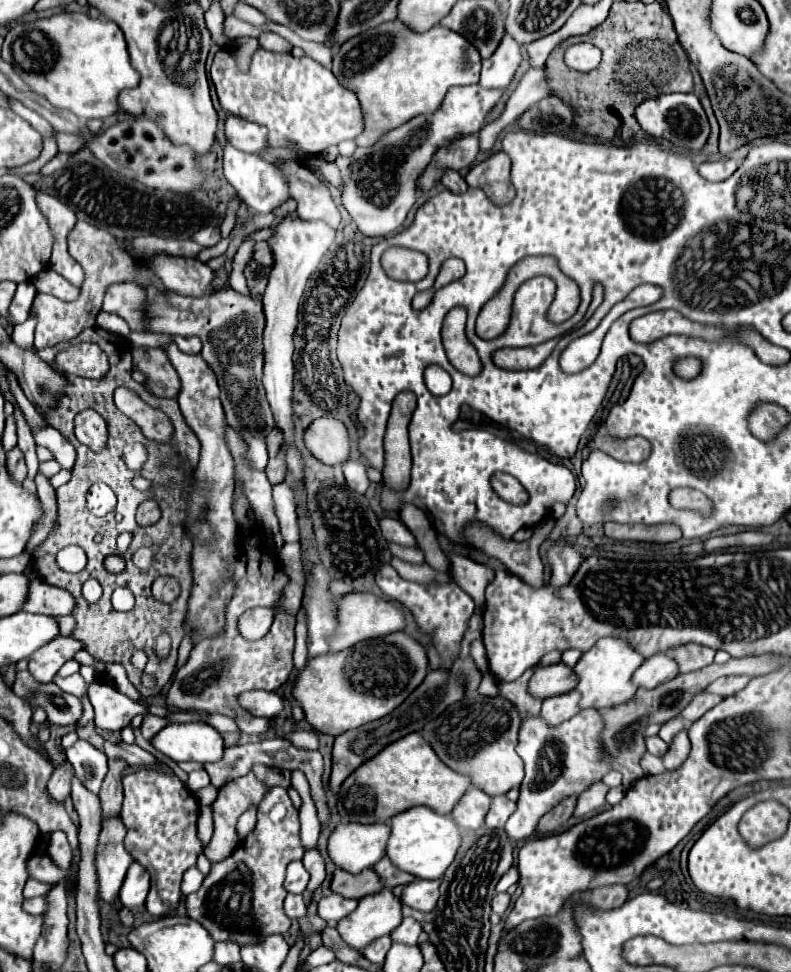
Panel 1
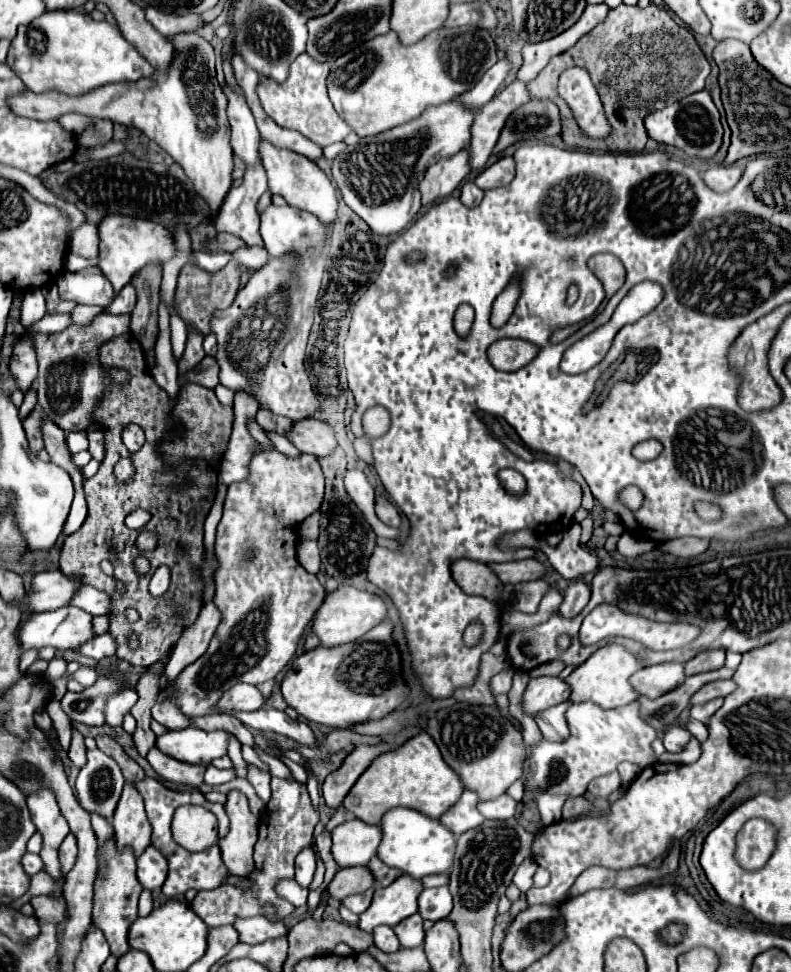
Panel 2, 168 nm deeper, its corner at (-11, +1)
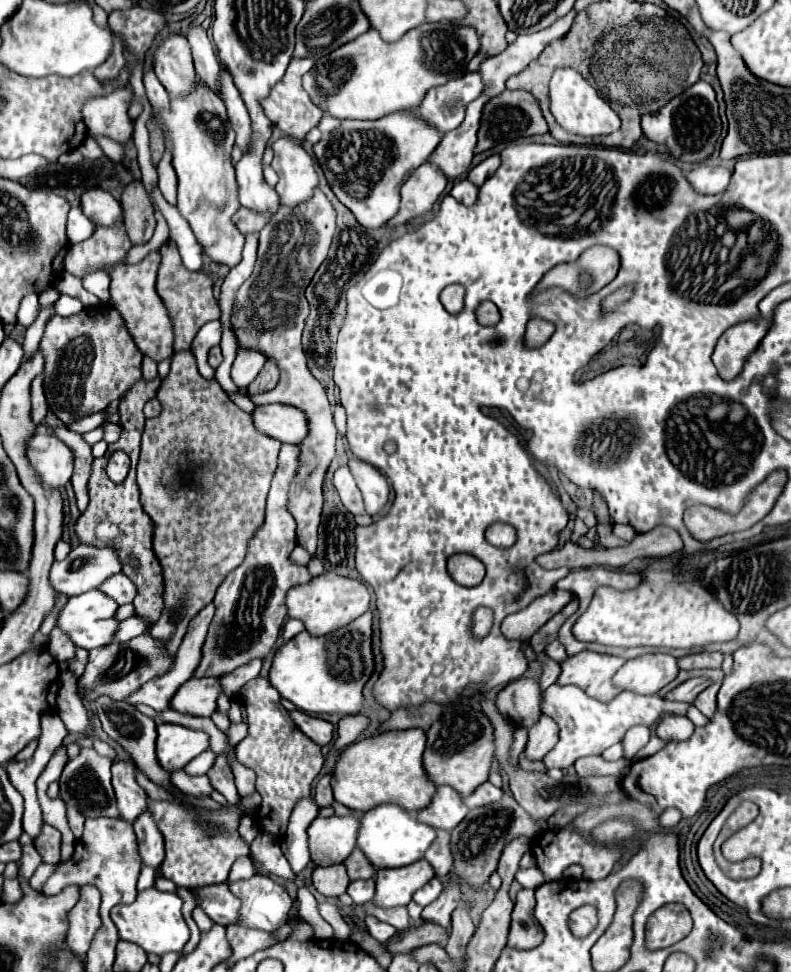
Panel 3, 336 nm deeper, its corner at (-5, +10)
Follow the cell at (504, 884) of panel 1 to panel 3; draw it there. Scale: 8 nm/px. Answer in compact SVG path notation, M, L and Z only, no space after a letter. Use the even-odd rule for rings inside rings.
M520 868L516 872L516 880L520 882L522 888L532 888L532 890L544 884L544 876L538 868Z

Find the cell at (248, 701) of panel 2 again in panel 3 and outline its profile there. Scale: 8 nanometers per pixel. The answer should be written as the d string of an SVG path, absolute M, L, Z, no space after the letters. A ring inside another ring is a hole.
M190 678L174 694L170 706L190 716L212 716L220 694L224 694L224 690L218 678Z

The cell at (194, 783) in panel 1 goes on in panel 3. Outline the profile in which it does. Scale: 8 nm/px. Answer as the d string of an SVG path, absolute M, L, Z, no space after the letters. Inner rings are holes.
M206 750L206 752L202 752L198 758L194 758L192 762L188 762L188 764L184 766L184 770L186 770L188 774L208 774L210 766L214 764L214 758L216 758L216 754L214 754L212 750Z

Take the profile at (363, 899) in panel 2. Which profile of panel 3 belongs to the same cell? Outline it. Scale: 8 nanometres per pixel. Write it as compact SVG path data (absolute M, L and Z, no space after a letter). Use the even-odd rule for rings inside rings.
M354 880L348 886L348 894L354 900L354 904L366 904L374 896L374 880Z

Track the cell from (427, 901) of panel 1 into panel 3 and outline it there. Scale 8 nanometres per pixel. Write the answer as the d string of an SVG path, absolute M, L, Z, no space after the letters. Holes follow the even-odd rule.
M432 878L424 888L416 890L416 894L414 894L414 902L420 904L420 906L424 908L424 906L428 906L430 902L434 902L434 900L438 898L440 892L442 892L442 884L440 884L440 880L438 880L438 878Z

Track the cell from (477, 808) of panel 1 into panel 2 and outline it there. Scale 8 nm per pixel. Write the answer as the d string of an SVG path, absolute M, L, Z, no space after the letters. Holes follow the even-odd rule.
M466 789L460 795L460 799L440 817L440 823L446 829L454 831L456 835L462 835L464 831L468 831L472 827L478 827L484 821L484 817L476 811L476 803L478 803L476 793Z

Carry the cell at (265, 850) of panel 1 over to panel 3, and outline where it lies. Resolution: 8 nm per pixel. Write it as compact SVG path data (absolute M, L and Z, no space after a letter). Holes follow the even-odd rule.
M254 678L252 682L248 682L248 686L244 686L240 698L246 708L250 734L236 746L236 756L244 766L252 768L258 774L256 790L262 796L262 804L254 818L256 822L260 822L260 828L264 832L276 838L284 838L294 806L302 798L310 798L312 782L320 774L320 768L324 764L322 752L316 742L312 742L292 724L288 712L280 704L278 690L274 690L268 680Z

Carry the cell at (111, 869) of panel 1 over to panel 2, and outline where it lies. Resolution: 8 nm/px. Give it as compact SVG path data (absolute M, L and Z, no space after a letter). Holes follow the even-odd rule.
M132 783L124 785L112 819L112 827L116 845L130 845L136 857L140 857L140 853L150 845L150 823L144 811L144 799L140 797L140 793L136 793L136 787Z

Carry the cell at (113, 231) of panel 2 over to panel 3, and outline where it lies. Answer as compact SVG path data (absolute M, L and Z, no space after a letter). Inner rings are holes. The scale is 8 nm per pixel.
M90 188L82 194L82 212L94 222L94 226L122 224L120 202L100 188Z

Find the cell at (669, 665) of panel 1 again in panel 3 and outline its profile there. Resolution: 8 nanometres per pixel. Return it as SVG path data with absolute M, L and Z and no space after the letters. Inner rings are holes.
M646 654L628 660L616 674L614 684L636 694L656 694L678 676L678 660L670 654Z

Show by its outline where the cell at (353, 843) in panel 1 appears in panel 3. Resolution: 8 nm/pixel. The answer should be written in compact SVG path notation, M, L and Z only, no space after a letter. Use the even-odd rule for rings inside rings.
M354 814L330 816L330 818L318 816L308 828L312 862L318 866L344 862L356 848L358 830L360 830L360 818Z

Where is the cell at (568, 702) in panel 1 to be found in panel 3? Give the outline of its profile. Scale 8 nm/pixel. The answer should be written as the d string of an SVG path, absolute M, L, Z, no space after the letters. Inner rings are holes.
M542 714L540 720L530 728L526 754L532 760L542 760L542 756L548 754L556 742L558 742L558 724L550 716Z

